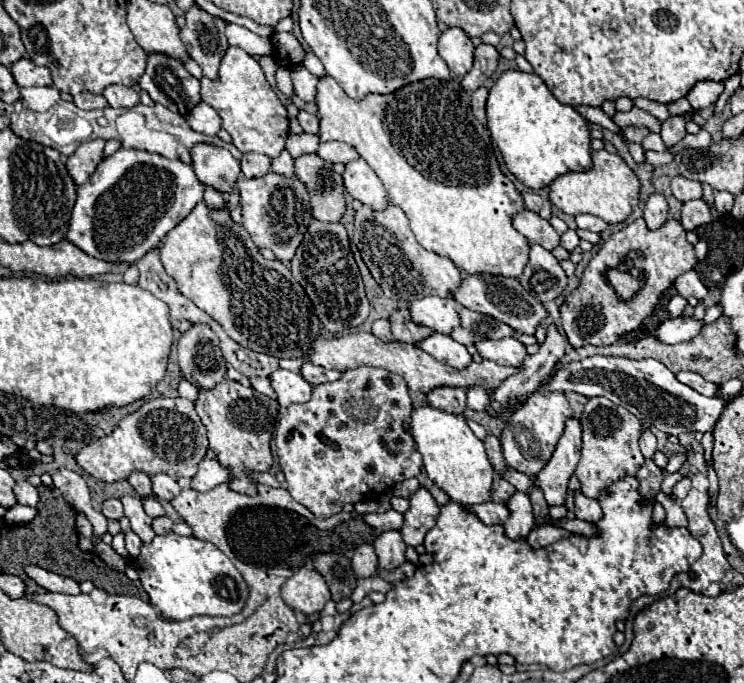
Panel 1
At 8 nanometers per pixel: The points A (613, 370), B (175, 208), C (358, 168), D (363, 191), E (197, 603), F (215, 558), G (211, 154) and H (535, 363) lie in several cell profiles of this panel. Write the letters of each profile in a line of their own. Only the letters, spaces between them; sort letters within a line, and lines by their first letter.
A
B
C D
E F
G
H

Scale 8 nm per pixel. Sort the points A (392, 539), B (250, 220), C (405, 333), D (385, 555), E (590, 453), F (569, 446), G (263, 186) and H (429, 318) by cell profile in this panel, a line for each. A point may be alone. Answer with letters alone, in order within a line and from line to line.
A D
B G
C
E
F
H

